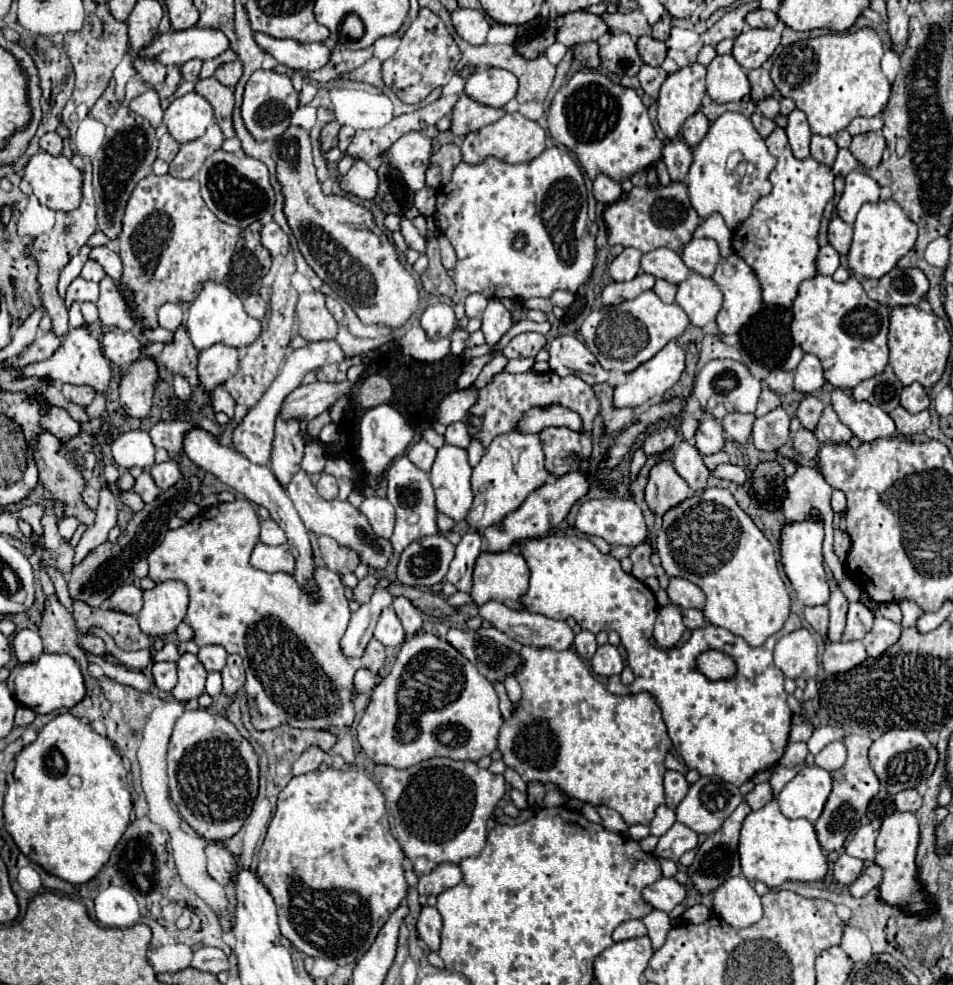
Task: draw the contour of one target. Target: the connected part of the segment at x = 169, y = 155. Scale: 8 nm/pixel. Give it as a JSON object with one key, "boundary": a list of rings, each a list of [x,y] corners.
{"boundary":[[[167,132],[167,134],[163,134],[161,136],[161,140],[159,140],[159,158],[161,160],[165,160],[165,162],[171,162],[173,160],[173,156],[179,152],[179,148],[181,148],[181,144]]]}

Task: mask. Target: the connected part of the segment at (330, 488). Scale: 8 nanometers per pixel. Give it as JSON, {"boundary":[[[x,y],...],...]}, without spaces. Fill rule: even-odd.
{"boundary":[[[321,472],[321,478],[317,482],[317,492],[325,498],[325,500],[333,500],[337,498],[337,480],[327,474],[327,472]]]}

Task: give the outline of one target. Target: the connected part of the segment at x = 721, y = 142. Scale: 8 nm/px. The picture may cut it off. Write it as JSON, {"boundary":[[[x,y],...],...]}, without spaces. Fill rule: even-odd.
{"boundary":[[[725,112],[721,114],[711,126],[705,138],[693,148],[693,164],[689,168],[689,196],[691,206],[697,210],[699,216],[709,216],[709,212],[719,212],[731,230],[745,220],[753,208],[753,204],[771,192],[771,184],[767,180],[769,172],[775,168],[775,158],[769,154],[765,140],[759,136],[759,132],[753,128],[751,120],[737,112]],[[735,150],[741,150],[747,160],[747,174],[743,178],[729,176],[725,172],[727,156]]]}

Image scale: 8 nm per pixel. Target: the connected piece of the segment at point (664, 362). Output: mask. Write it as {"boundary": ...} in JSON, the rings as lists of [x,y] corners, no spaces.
{"boundary":[[[671,340],[653,360],[647,360],[637,368],[637,372],[627,374],[627,382],[615,386],[615,406],[617,408],[639,408],[649,402],[649,398],[663,396],[685,370],[685,350]]]}

